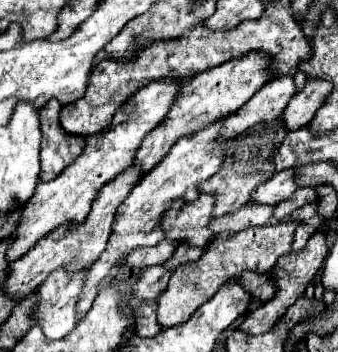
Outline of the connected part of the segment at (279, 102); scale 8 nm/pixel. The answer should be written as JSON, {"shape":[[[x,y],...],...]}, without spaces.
{"shape":[[[292,76],[272,78],[238,112],[226,116],[220,142],[230,140],[260,122],[278,118],[294,94],[296,94],[296,84]]]}

